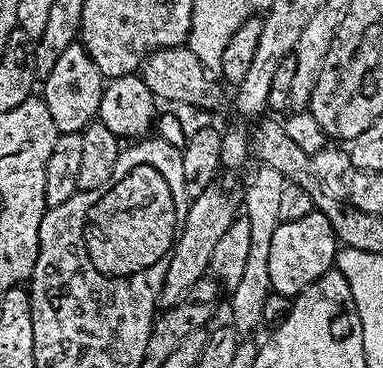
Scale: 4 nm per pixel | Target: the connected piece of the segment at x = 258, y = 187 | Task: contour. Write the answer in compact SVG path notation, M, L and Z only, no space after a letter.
M264 166L258 167L258 172L249 180L245 188L245 212L243 219L251 226L251 251L247 256L247 266L239 286L231 289L233 296L232 327L238 333L253 332L263 324L263 302L267 302L271 291L271 274L267 274L267 258L271 254L271 234L275 234L279 218L279 205L283 194L283 186L287 181L279 170Z

